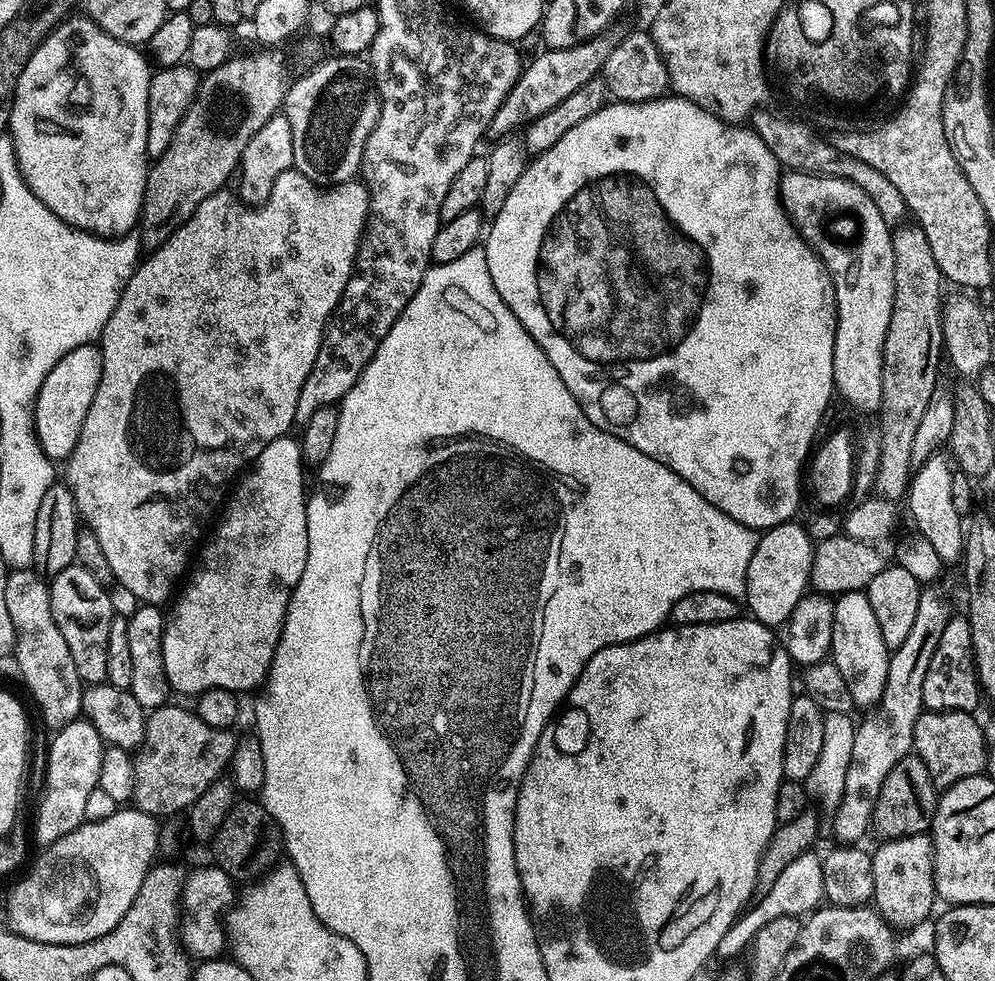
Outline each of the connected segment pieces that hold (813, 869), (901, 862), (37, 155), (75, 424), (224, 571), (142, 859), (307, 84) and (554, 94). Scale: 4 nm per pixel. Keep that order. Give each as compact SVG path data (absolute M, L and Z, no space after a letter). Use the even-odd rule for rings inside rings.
M809 850L790 862L790 864L782 870L782 874L776 877L770 890L762 893L759 897L761 900L758 901L759 899L757 899L751 907L736 917L736 921L730 926L730 930L726 930L726 934L722 934L722 942L718 942L716 956L719 957L719 959L728 960L724 962L735 961L732 959L734 959L743 948L745 951L745 949L751 945L752 941L756 939L758 930L762 930L762 926L766 926L766 922L770 922L774 918L786 918L787 916L800 918L821 907L822 901L825 899L824 861L819 855L816 857L814 853L815 851Z
M907 836L897 840L885 840L877 852L871 853L874 890L874 907L893 929L916 928L938 904L936 883L932 873L932 837Z
M102 29L92 32L92 36L84 36L84 60L64 64L64 68L68 68L68 76L60 76L60 80L88 80L88 84L92 84L92 88L88 88L92 96L84 96L84 100L80 100L80 96L76 96L76 100L60 96L60 104L56 104L56 100L12 104L16 107L16 132L20 132L20 124L24 124L24 132L28 132L28 136L12 137L16 164L28 183L28 189L77 232L119 238L129 235L139 225L150 167L148 91L152 78L149 61L146 56L144 61L143 55L145 53L139 47L124 44Z
M97 343L75 347L62 358L43 380L36 396L36 436L43 450L53 460L66 460L78 442L82 422L101 382L104 359Z
M291 435L279 436L270 442L270 446L266 446L266 450L262 450L262 454L258 454L256 461L235 485L236 497L227 501L228 509L226 504L216 533L212 537L209 535L208 545L206 540L199 549L198 559L187 577L188 585L186 580L179 589L171 605L172 616L170 612L164 625L162 662L166 666L168 686L173 693L185 692L192 698L211 688L221 688L243 694L251 688L259 689L268 679L268 671L284 629L292 588L298 586L298 578L302 578L302 570L306 570L308 501L306 488L304 492L304 471L306 468L304 457L300 454L299 439Z
M120 806L110 818L80 824L70 834L58 838L58 842L47 845L41 851L44 853L31 861L32 869L30 864L19 877L21 880L8 896L8 927L19 936L47 944L85 944L94 938L102 938L114 930L114 926L122 922L126 910L130 910L146 874L154 866L156 844L158 848L160 843L157 817L135 806Z
M332 54L332 57L321 59L315 66L307 69L296 81L287 85L284 93L284 103L282 105L282 115L290 122L290 134L294 134L294 162L292 168L302 173L306 178L310 178L315 184L327 186L329 184L341 184L347 180L357 179L362 162L362 154L366 146L366 138L374 130L374 126L380 117L380 96L376 92L376 82L372 75L371 63L363 55L345 56L343 54Z
M605 30L598 36L592 36L581 44L569 48L550 48L541 51L541 56L536 56L532 61L523 65L515 86L506 94L502 106L498 106L498 114L490 122L486 136L492 142L499 142L513 135L512 131L523 129L534 118L546 114L546 110L554 110L558 102L570 98L574 90L586 86L586 82L597 79L604 71L606 58L618 46L621 38L619 31Z

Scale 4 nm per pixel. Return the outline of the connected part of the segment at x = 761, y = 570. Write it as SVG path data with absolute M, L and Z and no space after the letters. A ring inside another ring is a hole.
M796 520L781 521L776 527L767 529L758 539L754 555L750 558L747 567L747 590L745 592L745 605L749 606L751 617L771 628L778 628L787 623L794 606L805 595L810 584L810 573L815 558L814 542L810 538L805 525Z

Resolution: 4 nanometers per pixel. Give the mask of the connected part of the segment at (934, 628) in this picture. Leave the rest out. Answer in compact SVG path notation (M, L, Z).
M921 595L918 615L914 618L910 635L888 657L888 673L882 698L878 707L868 714L870 716L859 721L854 734L850 770L846 770L844 792L838 797L837 804L840 805L832 816L832 832L841 840L841 845L859 845L860 839L869 835L874 806L878 802L882 782L886 782L886 774L890 774L890 770L894 770L894 766L898 766L898 762L902 762L902 758L913 751L914 722L918 722L921 712L925 711L922 682L926 682L930 658L934 658L934 650L938 650L938 638L942 638L942 630L946 630L949 615L950 609L942 597Z

